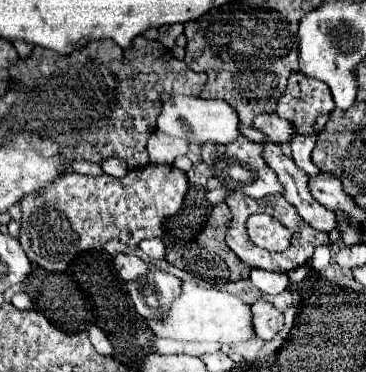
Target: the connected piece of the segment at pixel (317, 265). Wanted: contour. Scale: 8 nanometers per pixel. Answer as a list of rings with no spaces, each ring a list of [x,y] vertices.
[[[315,250],[308,263],[312,268],[321,270],[329,266],[331,258],[330,250]]]

